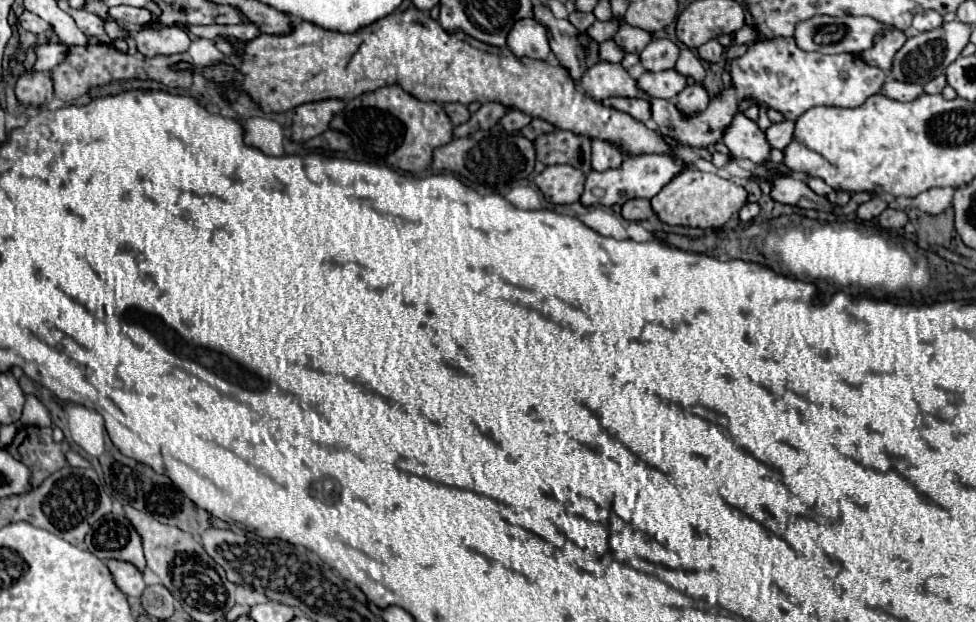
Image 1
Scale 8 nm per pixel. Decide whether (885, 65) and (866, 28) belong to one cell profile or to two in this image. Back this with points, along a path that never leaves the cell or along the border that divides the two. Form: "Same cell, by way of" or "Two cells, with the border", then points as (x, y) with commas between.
Two cells, with the border (861, 55), (864, 51), (866, 51), (866, 49), (873, 47), (874, 41), (876, 40), (877, 36), (884, 36), (885, 32), (892, 32), (896, 29)

